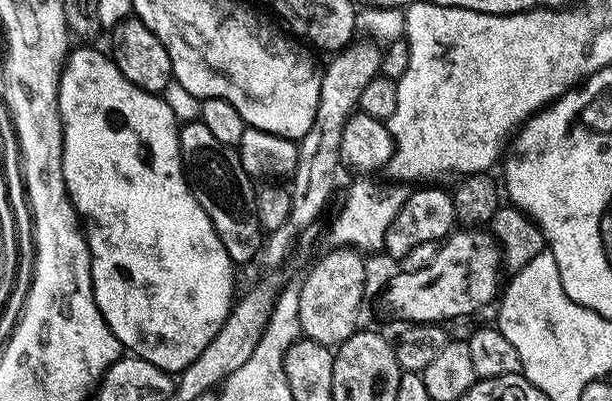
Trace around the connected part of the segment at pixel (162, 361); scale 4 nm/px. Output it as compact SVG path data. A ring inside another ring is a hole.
M73 48L69 52L64 70L60 73L58 107L60 124L64 127L62 173L66 179L68 198L76 209L76 216L80 218L84 236L88 239L88 250L92 256L92 286L98 311L102 311L110 331L114 331L121 346L131 356L141 357L154 363L154 367L179 375L183 369L190 367L190 363L198 359L198 355L202 355L202 351L206 351L210 341L218 335L222 323L226 323L234 298L237 296L236 272L238 269L230 259L226 247L222 247L222 239L218 239L206 211L202 211L198 199L188 185L188 178L184 175L184 164L180 161L180 130L177 119L161 96L137 91L125 77L120 76L111 60L106 59L105 54L103 57L96 49Z

